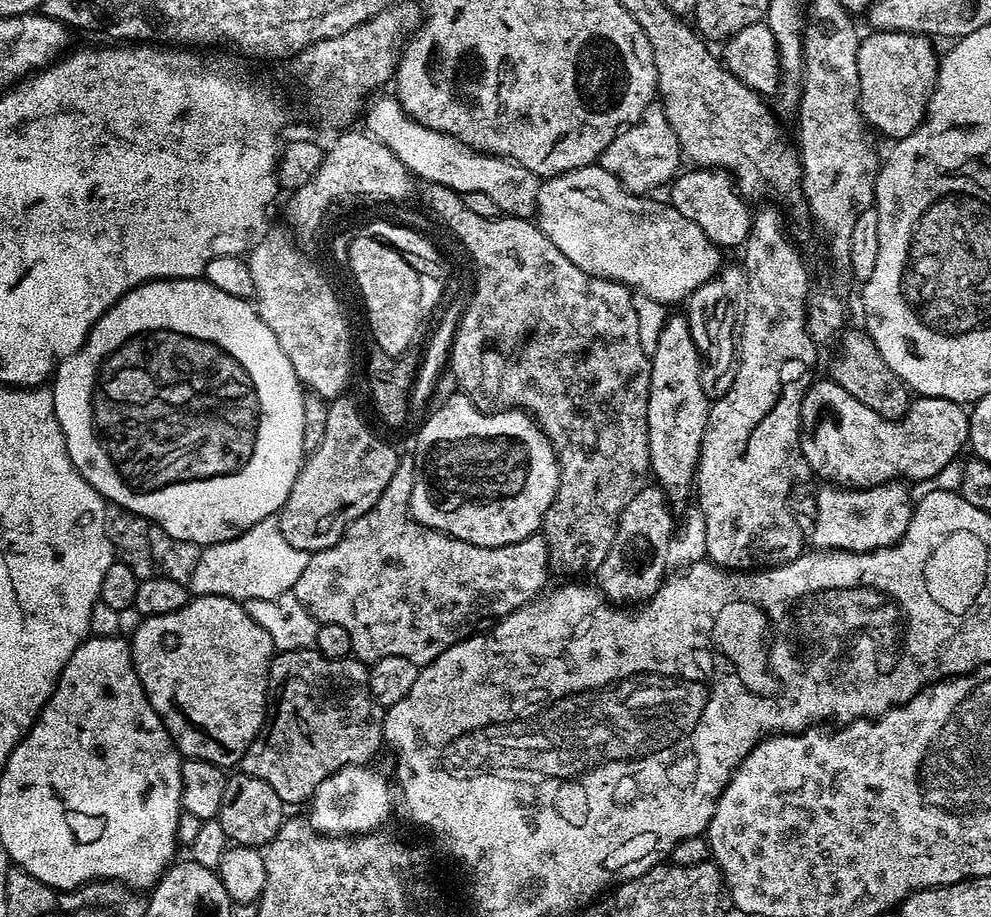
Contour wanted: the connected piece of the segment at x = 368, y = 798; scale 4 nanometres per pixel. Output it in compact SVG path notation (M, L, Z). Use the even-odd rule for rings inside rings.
M372 766L343 768L316 787L310 807L310 823L318 832L349 838L367 834L379 829L380 823L388 816L388 784Z

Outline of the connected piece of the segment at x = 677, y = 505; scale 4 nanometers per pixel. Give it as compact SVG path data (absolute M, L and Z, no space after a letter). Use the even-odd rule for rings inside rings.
M669 315L659 335L657 349L650 355L650 398L648 399L648 449L651 475L664 491L673 513L689 507L694 492L696 465L700 462L702 438L708 421L710 401L702 390L700 359L690 338L687 315Z

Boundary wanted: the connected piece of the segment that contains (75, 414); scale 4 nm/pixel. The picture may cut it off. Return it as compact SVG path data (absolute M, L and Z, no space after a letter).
M203 278L150 280L130 289L110 311L98 318L84 345L58 365L50 387L58 426L66 438L68 456L82 478L86 478L86 482L90 482L90 486L94 486L105 501L143 516L166 534L186 542L201 546L221 544L250 530L250 526L275 517L286 502L300 473L300 466L306 459L302 446L306 392L294 374L294 366L290 366L290 358L282 354L278 338L274 338L270 326L262 322L249 301L226 294L226 290L210 286L210 282Z

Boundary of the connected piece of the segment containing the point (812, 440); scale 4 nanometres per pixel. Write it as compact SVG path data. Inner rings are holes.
M817 379L808 387L808 392L804 396L803 402L800 404L800 449L804 455L804 461L807 462L809 469L832 486L841 488L873 488L879 484L889 482L909 482L908 480L932 480L963 448L968 444L968 412L963 403L955 400L947 400L946 398L938 398L937 396L920 396L913 399L908 405L906 414L901 420L884 420L874 410L870 410L870 406L862 406L862 402L858 402L858 398L854 398L854 394L846 394L846 390L842 386L838 386L832 379Z

